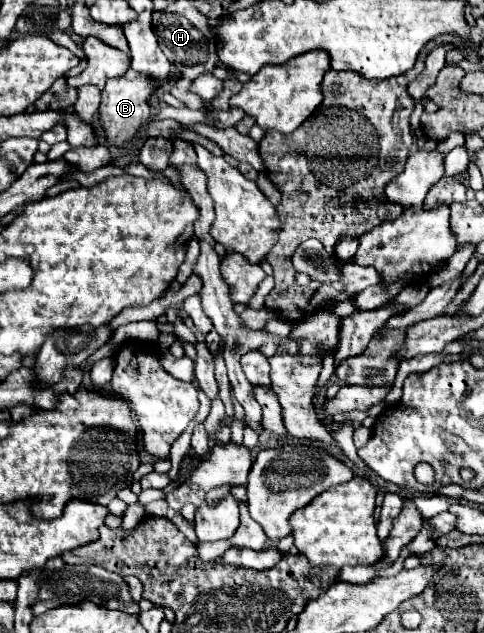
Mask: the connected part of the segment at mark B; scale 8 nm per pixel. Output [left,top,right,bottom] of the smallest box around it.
[100,69,178,147]

